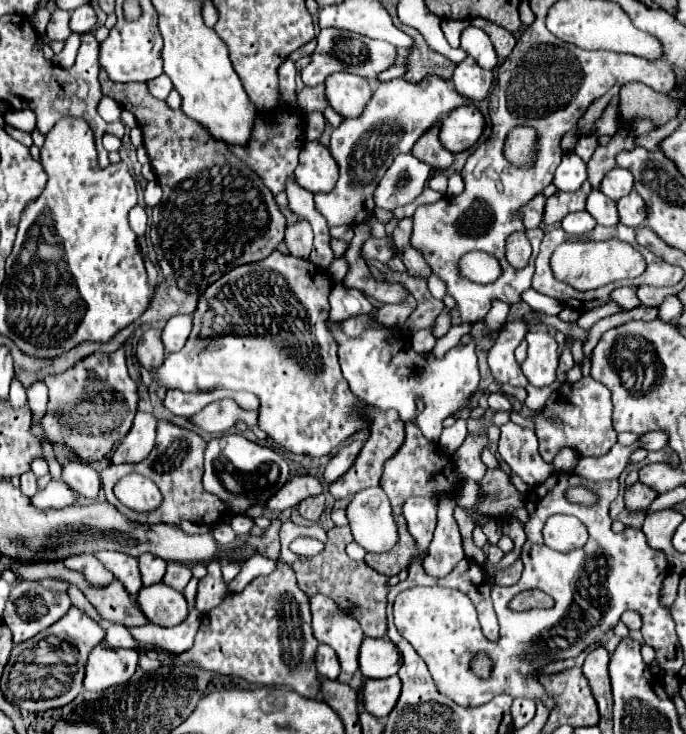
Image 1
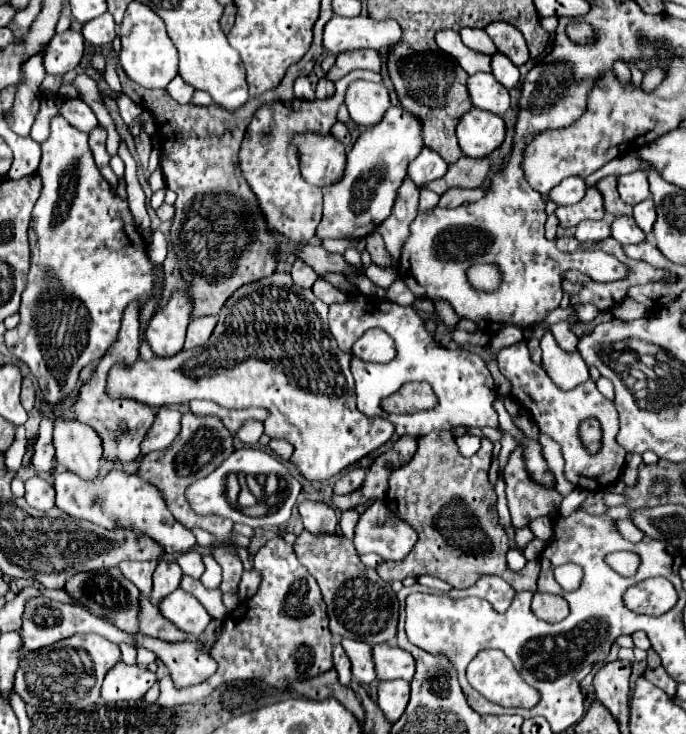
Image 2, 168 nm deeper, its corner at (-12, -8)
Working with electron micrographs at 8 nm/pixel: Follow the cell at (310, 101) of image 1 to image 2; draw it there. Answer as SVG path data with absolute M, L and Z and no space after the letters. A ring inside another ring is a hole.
M320 78L316 84L316 98L328 98L334 94L334 82L328 82L326 78Z

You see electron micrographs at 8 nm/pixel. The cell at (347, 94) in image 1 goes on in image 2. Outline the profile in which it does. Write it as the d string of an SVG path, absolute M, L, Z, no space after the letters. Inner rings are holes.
M356 80L348 86L346 106L350 118L360 126L374 126L390 108L390 96L384 84Z

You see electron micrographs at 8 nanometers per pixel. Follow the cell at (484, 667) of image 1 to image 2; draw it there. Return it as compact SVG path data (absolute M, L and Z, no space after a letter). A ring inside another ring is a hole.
M482 650L468 666L468 682L484 694L490 702L496 702L500 706L514 706L514 708L534 708L540 700L540 692L524 678L520 678L518 670L512 666L512 662L500 652L500 650Z

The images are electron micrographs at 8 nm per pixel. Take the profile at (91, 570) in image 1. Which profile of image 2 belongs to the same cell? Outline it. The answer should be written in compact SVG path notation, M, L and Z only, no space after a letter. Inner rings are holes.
M104 568L94 572L80 572L66 582L66 592L70 598L74 598L80 606L86 606L94 616L110 620L116 628L138 634L138 612L140 612L140 590L128 582L118 568Z

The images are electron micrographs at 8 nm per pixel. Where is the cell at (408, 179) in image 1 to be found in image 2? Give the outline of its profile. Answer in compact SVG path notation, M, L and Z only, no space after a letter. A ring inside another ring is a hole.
M426 148L420 150L420 156L408 166L408 176L414 180L416 186L422 186L430 180L442 178L446 172L446 162L440 158L440 154L436 154L434 150Z

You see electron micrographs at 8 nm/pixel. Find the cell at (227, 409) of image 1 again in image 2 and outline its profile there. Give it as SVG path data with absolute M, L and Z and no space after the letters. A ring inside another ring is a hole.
M246 422L240 432L238 432L238 438L244 442L244 444L256 444L258 438L262 436L264 428L262 428L262 422Z

